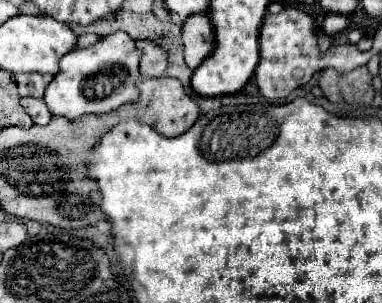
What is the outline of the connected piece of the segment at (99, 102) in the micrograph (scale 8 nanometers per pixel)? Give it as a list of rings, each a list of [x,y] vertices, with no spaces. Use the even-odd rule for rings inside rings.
[[[122,30],[100,38],[88,48],[70,50],[60,58],[60,70],[48,84],[44,102],[54,116],[64,116],[68,120],[76,120],[86,114],[104,114],[126,102],[134,102],[136,80],[140,80],[138,60],[140,54],[136,54],[134,40]]]

